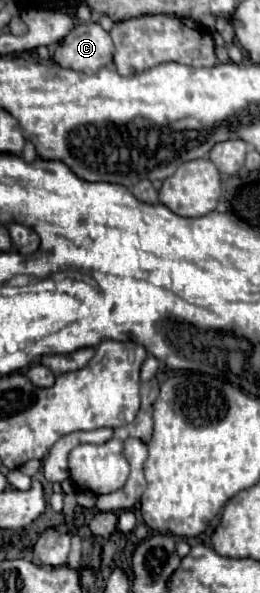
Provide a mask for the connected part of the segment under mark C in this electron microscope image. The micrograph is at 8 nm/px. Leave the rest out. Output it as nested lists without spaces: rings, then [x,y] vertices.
[[[89,22],[75,26],[75,30],[65,36],[55,50],[53,60],[63,68],[93,74],[101,66],[113,64],[113,52],[115,46],[111,36],[97,22]]]

